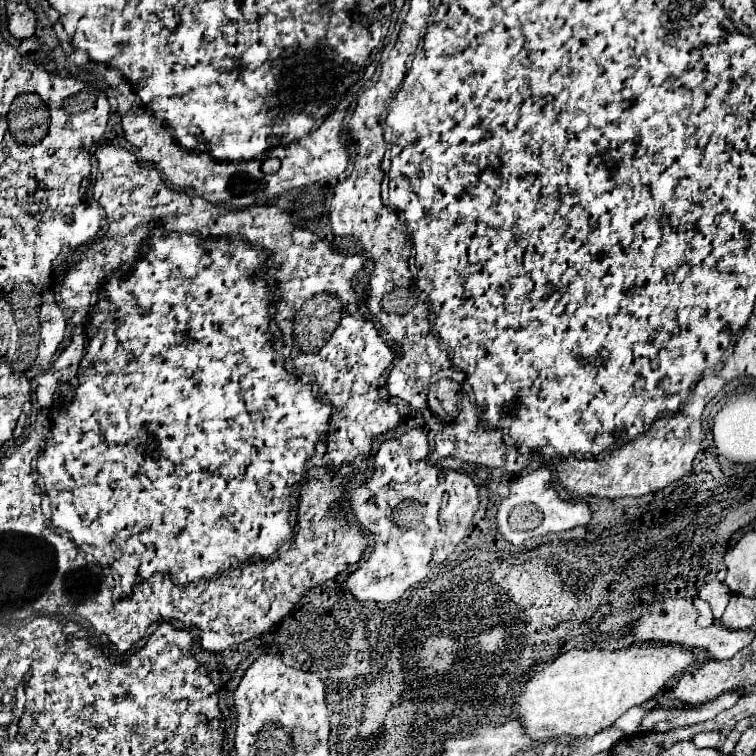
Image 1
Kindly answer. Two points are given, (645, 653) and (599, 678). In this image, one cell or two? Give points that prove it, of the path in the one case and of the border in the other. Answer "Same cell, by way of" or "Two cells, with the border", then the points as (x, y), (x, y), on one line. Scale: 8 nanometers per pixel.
Same cell, by way of (621, 666)

